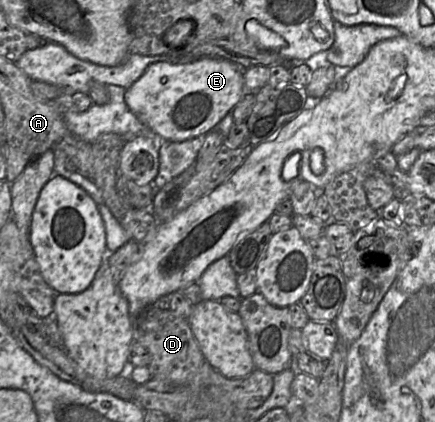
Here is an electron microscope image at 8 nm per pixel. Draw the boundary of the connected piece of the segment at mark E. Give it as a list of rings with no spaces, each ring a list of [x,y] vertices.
[[[205,57],[187,64],[157,62],[151,64],[143,75],[126,89],[124,101],[152,135],[164,141],[181,142],[205,136],[232,111],[248,92],[244,86],[244,71],[238,64],[222,58]]]

